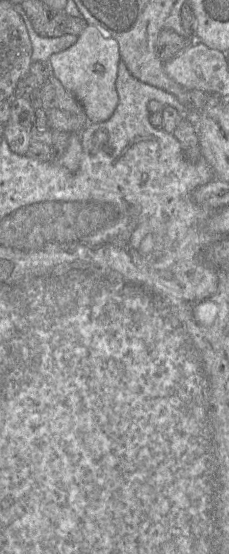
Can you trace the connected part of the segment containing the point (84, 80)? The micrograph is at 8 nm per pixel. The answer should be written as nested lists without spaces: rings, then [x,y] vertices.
[[[88,25],[70,48],[52,55],[49,63],[55,77],[83,105],[90,123],[111,118],[119,102],[116,90],[121,60],[118,42],[93,25]]]

